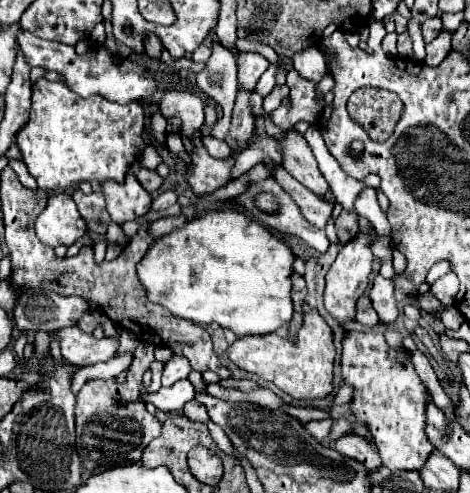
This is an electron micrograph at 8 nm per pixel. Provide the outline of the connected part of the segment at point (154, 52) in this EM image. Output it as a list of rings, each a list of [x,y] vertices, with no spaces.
[[[149,33],[147,41],[145,41],[145,47],[147,47],[147,57],[153,59],[153,61],[159,61],[161,59],[161,51],[163,51],[163,45],[159,41],[159,37],[155,33]]]

